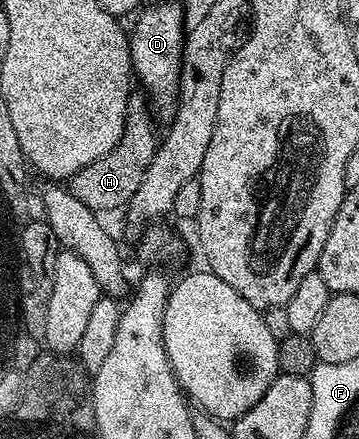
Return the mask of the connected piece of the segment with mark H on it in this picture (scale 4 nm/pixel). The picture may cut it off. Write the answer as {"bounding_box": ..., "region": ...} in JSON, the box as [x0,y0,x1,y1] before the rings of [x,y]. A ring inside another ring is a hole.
{"bounding_box":[68,94,160,214],"region":[[[142,94],[131,95],[126,111],[124,134],[118,145],[108,150],[104,158],[96,158],[96,162],[84,166],[84,170],[77,172],[68,181],[69,192],[97,214],[114,212],[117,208],[118,211],[125,209],[132,194],[140,190],[144,182],[144,174],[148,166],[152,166],[152,158],[158,153],[160,136],[159,133],[158,136],[154,133],[156,120],[148,107],[147,97]]]}

